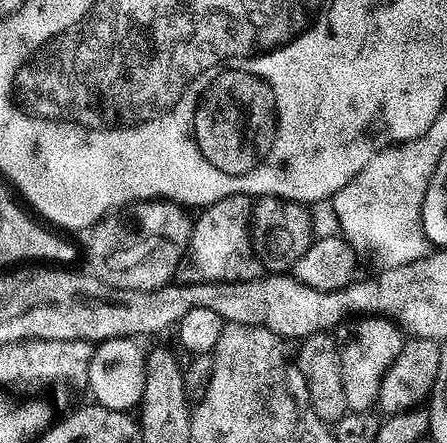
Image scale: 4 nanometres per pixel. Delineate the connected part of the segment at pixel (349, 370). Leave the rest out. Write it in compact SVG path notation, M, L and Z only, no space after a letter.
M376 313L353 318L347 327L344 339L342 335L339 340L342 389L346 392L349 411L372 411L377 406L376 398L382 377L386 377L386 369L394 365L394 357L402 353L406 335L398 324Z

